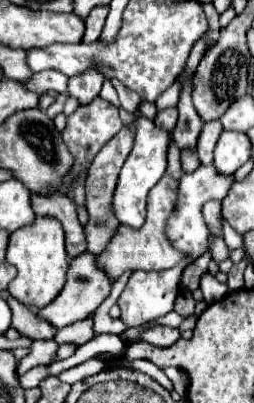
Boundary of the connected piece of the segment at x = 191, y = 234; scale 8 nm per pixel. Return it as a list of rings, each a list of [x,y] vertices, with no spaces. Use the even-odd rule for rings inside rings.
[[[201,165],[199,169],[195,169],[195,173],[183,173],[183,177],[179,181],[179,199],[177,199],[171,219],[167,223],[167,237],[177,249],[185,251],[191,259],[197,259],[199,255],[203,255],[207,251],[209,229],[207,229],[207,223],[201,213],[203,203],[209,199],[223,199],[231,185],[233,185],[233,177],[219,175],[213,165],[209,165],[209,167]]]

